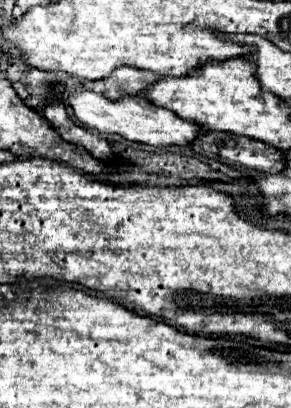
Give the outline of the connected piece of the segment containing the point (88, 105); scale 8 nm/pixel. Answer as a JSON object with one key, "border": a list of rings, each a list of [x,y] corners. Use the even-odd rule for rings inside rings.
{"border":[[[84,84],[70,92],[68,102],[74,110],[74,116],[84,126],[98,130],[100,134],[120,134],[126,140],[144,142],[150,146],[170,146],[170,144],[184,146],[188,142],[192,142],[198,132],[204,132],[200,126],[180,120],[174,112],[168,112],[166,108],[158,108],[142,96],[124,96],[120,100],[108,100]]]}

